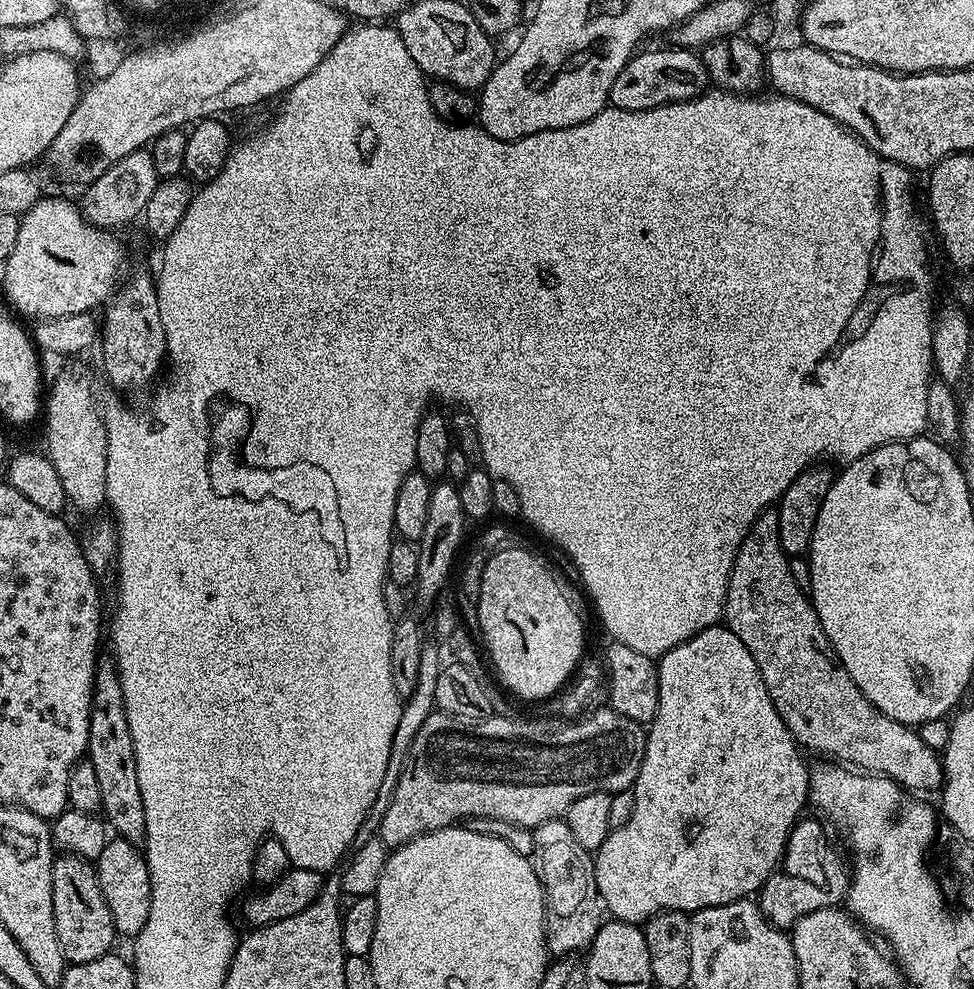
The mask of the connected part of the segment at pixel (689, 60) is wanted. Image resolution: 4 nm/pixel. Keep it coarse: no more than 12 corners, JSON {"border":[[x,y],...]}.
{"border":[[637,51],[608,95],[618,109],[692,100],[709,87],[695,51]]}

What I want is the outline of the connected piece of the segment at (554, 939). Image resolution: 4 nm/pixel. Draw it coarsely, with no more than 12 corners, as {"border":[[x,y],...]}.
{"border":[[567,819],[531,829],[546,947],[583,953],[602,923],[593,853]]}

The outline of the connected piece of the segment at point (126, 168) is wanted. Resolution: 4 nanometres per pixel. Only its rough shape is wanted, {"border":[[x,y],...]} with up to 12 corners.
{"border":[[148,150],[126,154],[83,189],[85,218],[120,230],[158,177]]}

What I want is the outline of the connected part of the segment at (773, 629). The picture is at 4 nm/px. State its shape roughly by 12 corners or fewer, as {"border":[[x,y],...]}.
{"border":[[776,508],[722,617],[801,749],[916,794],[941,753],[841,666],[790,574]]}

